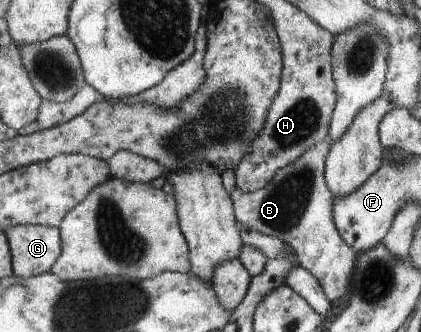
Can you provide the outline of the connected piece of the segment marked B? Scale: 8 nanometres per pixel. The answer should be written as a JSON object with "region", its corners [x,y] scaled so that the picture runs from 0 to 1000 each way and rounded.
{"region":[[[781,419],[751,428],[689,497],[656,515],[622,569],[577,578],[558,563],[544,596],[565,678],[672,726],[696,759],[708,798],[755,849],[770,895],[793,913],[827,883],[848,774],[808,720],[786,657],[791,587],[767,542],[772,473],[784,440]]]}

